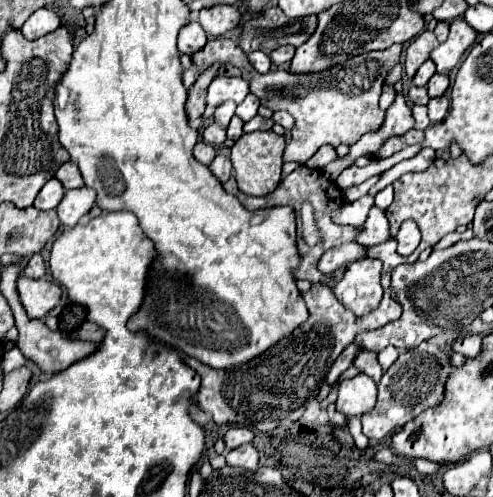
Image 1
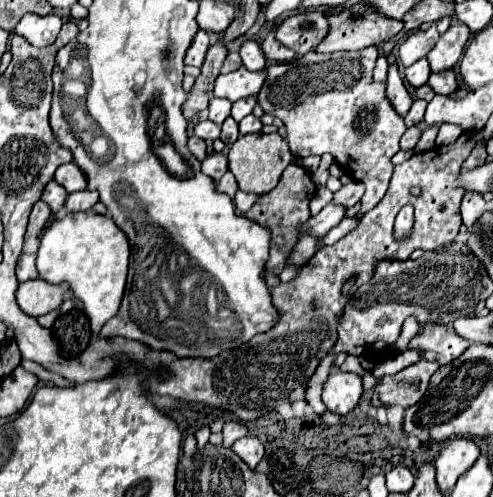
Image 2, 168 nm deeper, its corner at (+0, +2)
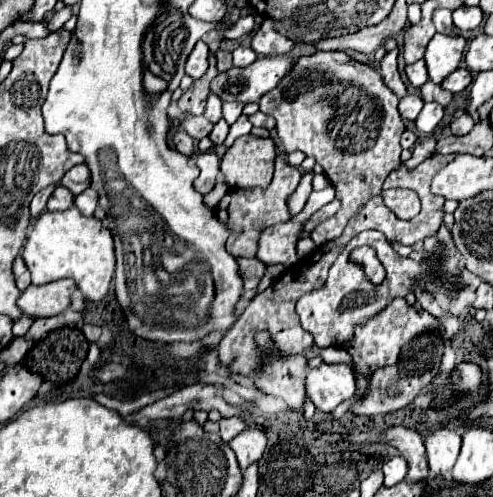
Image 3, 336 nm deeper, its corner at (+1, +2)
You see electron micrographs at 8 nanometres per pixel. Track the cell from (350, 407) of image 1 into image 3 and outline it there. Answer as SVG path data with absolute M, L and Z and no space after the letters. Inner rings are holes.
M322 364L306 376L306 392L322 412L334 412L338 404L356 392L354 372L346 364Z

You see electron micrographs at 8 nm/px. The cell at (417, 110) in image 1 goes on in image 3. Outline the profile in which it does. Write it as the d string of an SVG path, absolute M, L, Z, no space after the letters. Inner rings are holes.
M408 94L406 98L400 100L400 114L402 114L404 120L416 120L422 106L424 106L424 102L422 102L420 96L410 96Z

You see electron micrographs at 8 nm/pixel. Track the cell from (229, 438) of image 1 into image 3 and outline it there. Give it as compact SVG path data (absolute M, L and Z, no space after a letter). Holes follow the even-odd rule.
M240 416L234 418L222 418L220 420L220 436L224 442L230 442L234 436L238 436L246 428L244 420Z

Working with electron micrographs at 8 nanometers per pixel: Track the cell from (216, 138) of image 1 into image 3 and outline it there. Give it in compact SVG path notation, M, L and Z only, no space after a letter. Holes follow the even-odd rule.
M188 116L184 122L182 122L184 130L194 138L194 140L202 140L204 136L210 134L212 130L212 124L204 118L204 116Z

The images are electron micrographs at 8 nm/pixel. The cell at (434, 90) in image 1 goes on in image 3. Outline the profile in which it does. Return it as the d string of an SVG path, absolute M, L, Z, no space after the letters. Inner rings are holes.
M456 68L448 78L444 78L444 82L440 84L444 90L452 92L452 94L460 94L464 92L472 82L472 76L466 68Z

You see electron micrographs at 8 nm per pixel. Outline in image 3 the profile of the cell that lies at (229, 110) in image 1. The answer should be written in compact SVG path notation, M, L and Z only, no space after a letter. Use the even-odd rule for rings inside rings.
M210 94L204 116L206 116L212 124L216 124L216 122L222 118L222 100L220 100L216 94Z

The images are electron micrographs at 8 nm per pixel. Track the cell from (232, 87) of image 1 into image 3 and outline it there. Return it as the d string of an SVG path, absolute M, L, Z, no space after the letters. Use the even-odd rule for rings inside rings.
M288 56L258 58L254 64L246 68L230 68L226 72L220 72L212 80L210 90L224 102L258 102L280 82L282 76L290 72L292 62L294 60Z

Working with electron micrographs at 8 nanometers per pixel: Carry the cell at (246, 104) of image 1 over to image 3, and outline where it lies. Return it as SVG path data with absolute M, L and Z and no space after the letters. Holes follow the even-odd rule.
M226 102L224 108L222 108L222 110L224 110L224 120L226 120L228 124L234 124L234 122L240 118L242 108L244 108L242 102Z

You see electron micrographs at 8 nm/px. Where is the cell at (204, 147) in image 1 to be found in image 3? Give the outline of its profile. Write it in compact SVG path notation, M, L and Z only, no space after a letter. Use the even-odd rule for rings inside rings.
M178 130L176 136L174 136L174 142L176 142L176 150L186 154L188 158L194 154L194 138L190 138L190 134L186 134L184 130Z

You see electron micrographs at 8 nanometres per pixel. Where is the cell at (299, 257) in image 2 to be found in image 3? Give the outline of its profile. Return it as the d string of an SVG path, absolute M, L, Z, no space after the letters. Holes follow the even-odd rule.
M240 258L240 268L242 268L242 278L244 278L244 286L246 290L252 290L260 284L268 264L258 262L258 258L250 260L250 258Z

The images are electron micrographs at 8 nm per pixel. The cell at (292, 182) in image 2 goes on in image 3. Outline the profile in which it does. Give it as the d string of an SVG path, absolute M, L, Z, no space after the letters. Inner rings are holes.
M276 158L276 170L274 170L274 180L266 190L258 190L258 188L234 188L230 190L230 194L226 194L220 204L216 206L216 216L226 222L226 226L232 228L232 236L226 242L226 248L234 254L234 256L246 256L246 258L256 258L256 250L258 250L258 240L262 230L278 224L278 222L286 222L290 220L290 208L288 208L288 198L290 194L294 194L298 182L300 182L302 172L294 166L290 166L284 158Z

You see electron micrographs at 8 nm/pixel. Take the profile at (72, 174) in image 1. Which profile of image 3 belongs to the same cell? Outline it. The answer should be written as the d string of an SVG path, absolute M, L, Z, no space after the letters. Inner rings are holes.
M78 164L78 166L70 168L70 170L62 176L60 184L62 184L64 188L68 188L74 196L82 194L82 192L90 186L90 170L88 170L88 166L86 166L86 164Z

